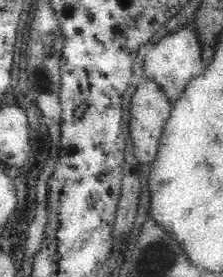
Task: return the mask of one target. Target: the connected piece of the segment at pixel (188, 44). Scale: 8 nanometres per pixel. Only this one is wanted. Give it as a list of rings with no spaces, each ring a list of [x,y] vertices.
[[[183,26],[180,30],[176,30],[168,37],[165,37],[153,49],[150,49],[143,58],[142,68],[142,77],[156,83],[167,101],[172,104],[183,93],[187,83],[203,73],[206,68],[203,65],[202,51],[200,50],[194,26]]]

